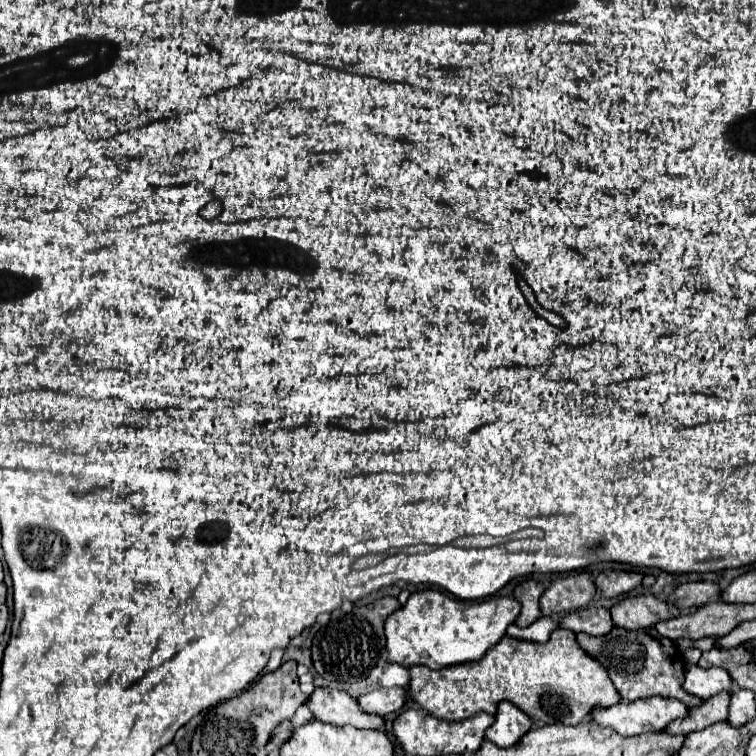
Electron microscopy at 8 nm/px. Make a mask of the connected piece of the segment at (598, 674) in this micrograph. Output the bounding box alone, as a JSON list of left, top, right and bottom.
[409,629,621,725]

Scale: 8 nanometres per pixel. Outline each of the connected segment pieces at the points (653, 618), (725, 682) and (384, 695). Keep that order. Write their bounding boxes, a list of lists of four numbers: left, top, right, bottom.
[[611,595,679,629],[683,665,733,699],[359,687,405,715]]

